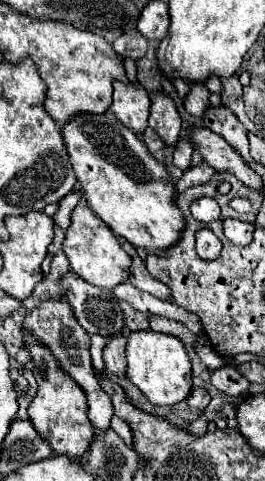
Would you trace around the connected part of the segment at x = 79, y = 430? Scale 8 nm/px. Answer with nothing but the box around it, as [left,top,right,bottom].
[25,334,95,464]

